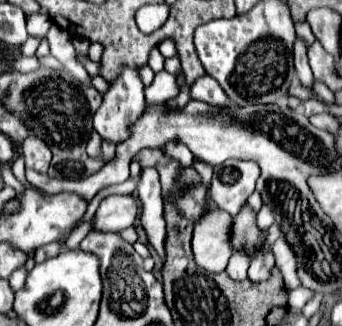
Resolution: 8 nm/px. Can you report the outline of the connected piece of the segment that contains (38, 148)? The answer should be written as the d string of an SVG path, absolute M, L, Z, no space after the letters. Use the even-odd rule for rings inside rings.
M28 137L22 143L22 153L26 159L26 169L34 169L38 173L46 173L50 165L50 149L40 137Z

